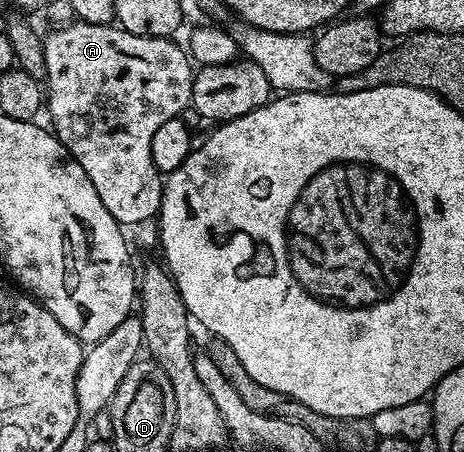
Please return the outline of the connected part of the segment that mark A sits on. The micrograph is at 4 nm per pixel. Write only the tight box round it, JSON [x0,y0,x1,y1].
[42,22,193,226]

